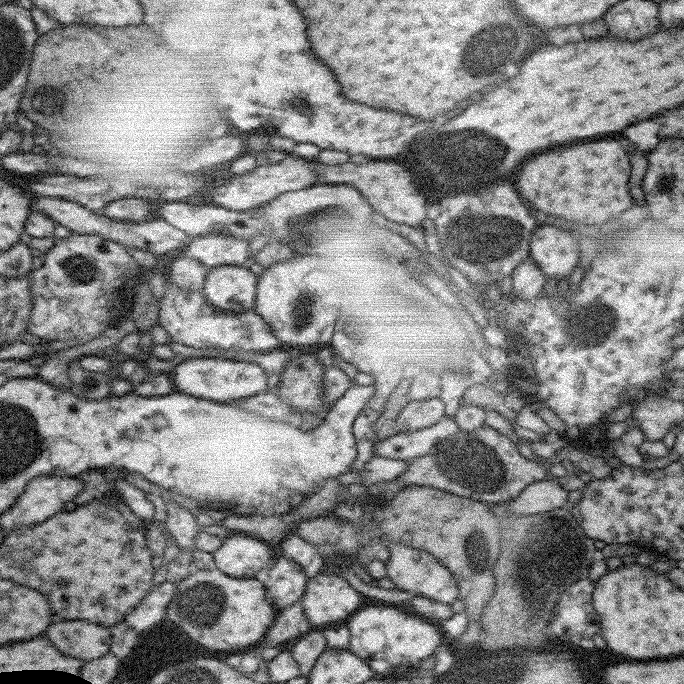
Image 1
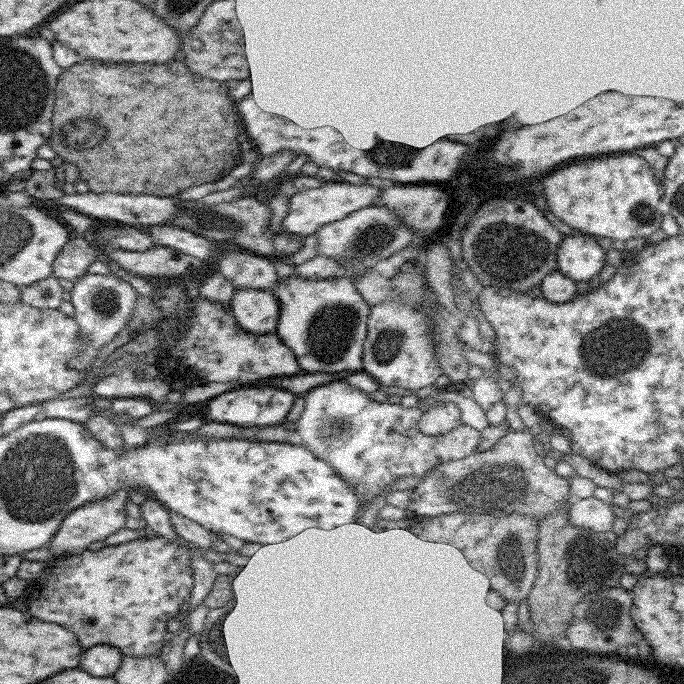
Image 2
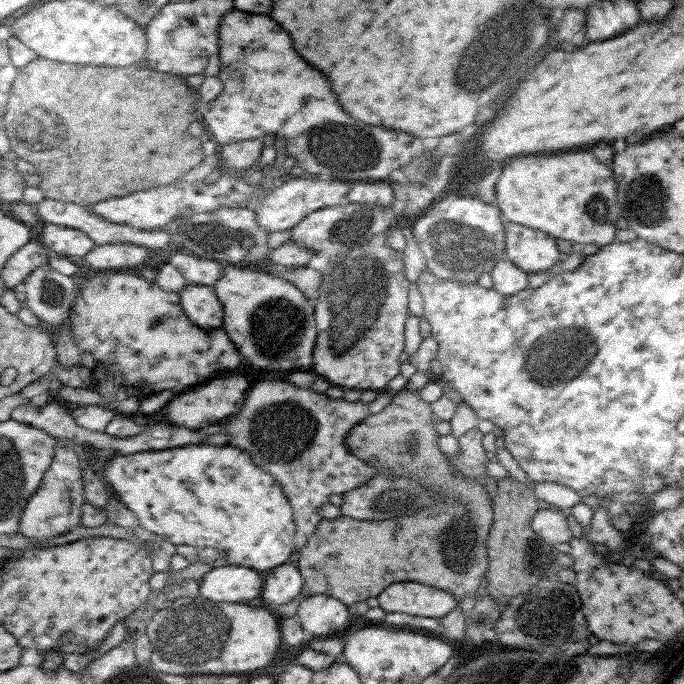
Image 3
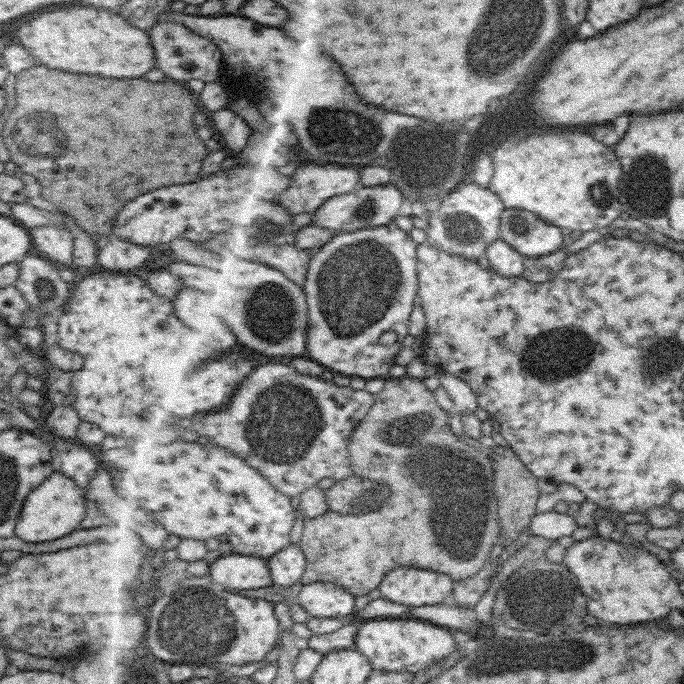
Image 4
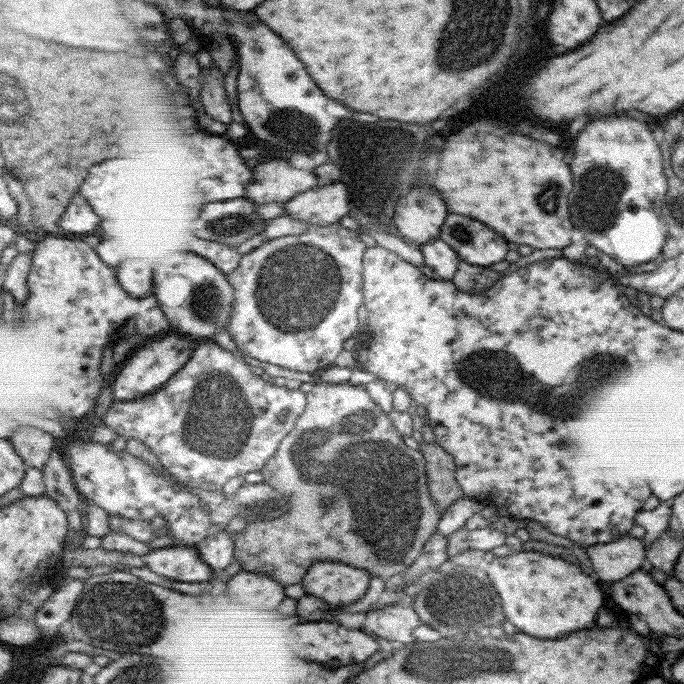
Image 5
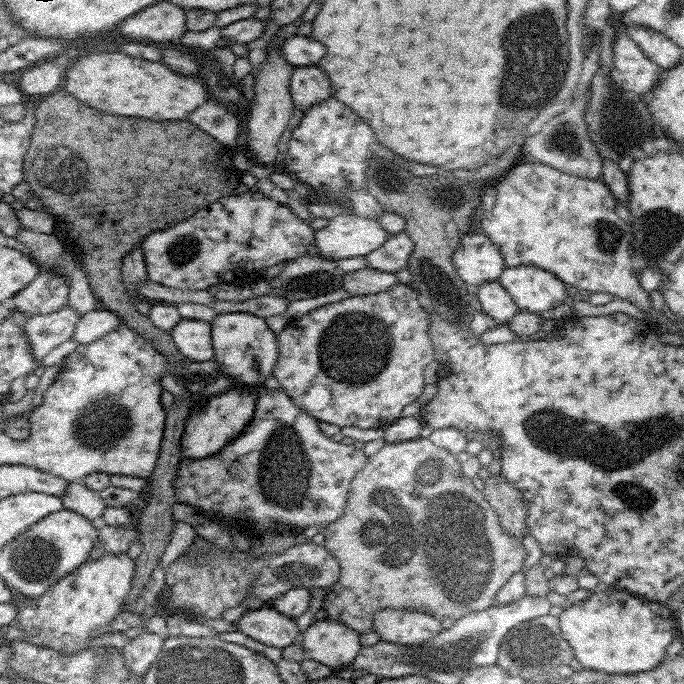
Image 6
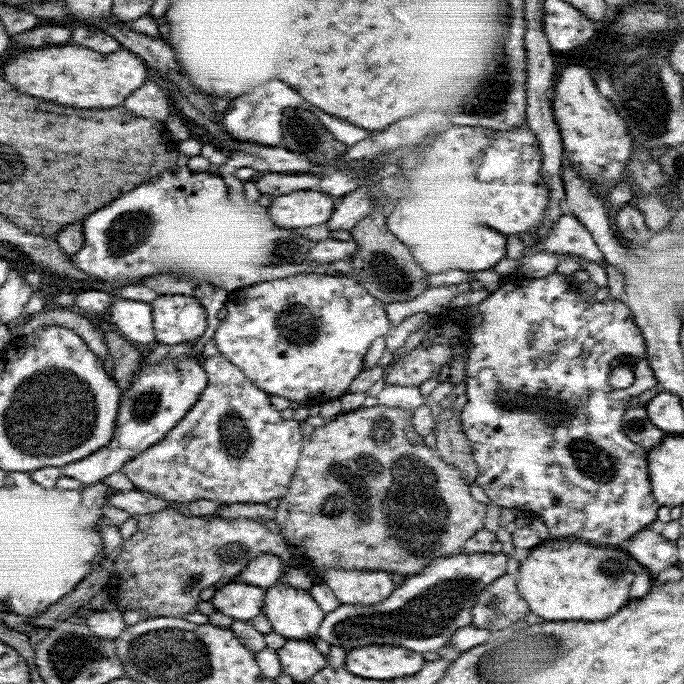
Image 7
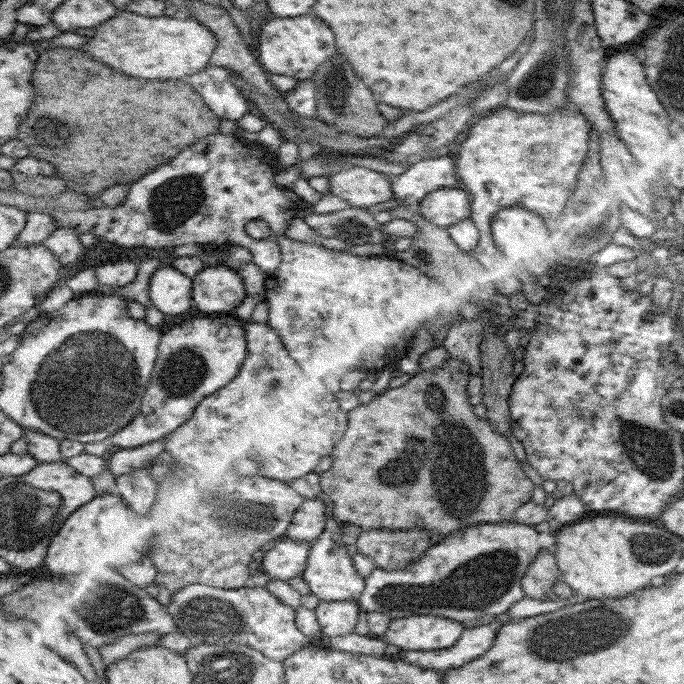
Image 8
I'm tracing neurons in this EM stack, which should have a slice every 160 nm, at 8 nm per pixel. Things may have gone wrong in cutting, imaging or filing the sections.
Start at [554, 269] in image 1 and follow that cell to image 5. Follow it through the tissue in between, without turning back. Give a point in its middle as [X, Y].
[477, 244]

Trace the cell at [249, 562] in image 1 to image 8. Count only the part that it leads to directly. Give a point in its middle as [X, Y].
[287, 560]

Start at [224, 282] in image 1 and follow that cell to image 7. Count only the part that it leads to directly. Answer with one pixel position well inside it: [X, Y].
[135, 319]

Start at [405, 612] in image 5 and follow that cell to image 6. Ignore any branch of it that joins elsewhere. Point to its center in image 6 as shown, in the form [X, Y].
[482, 682]

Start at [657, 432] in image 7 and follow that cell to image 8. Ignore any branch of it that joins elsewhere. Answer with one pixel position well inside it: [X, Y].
[677, 410]

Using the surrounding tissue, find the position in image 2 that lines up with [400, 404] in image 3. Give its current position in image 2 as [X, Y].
[447, 401]

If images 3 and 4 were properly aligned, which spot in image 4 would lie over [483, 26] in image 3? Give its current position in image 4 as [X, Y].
[486, 17]

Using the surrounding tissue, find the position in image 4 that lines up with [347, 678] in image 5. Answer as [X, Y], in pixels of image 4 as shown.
[427, 673]

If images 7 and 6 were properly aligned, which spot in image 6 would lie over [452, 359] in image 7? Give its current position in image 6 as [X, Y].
[505, 395]

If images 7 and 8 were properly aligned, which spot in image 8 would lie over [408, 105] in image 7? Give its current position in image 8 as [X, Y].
[459, 92]

